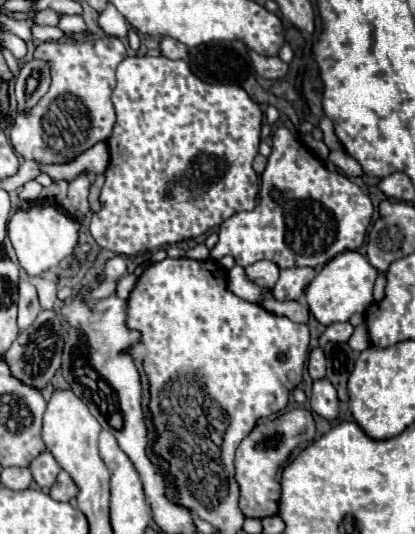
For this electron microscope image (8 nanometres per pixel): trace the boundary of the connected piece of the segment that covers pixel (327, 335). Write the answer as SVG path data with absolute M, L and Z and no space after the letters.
M336 322L324 330L324 334L318 338L318 342L320 342L320 346L324 346L326 342L348 342L352 332L354 332L354 328L350 322Z

